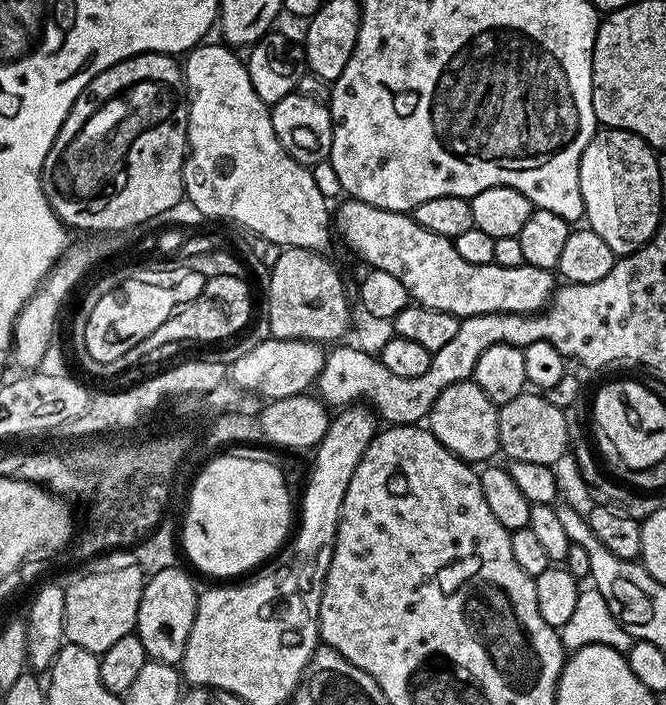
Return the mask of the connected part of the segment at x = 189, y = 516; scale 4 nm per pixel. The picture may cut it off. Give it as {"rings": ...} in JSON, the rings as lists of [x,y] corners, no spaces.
{"rings":[[[220,456],[217,458],[217,460],[210,461],[209,464],[206,465],[205,468],[202,469],[201,472],[197,474],[196,481],[194,481],[192,484],[192,493],[190,493],[188,496],[188,513],[186,513],[184,516],[184,548],[182,544],[183,555],[185,552],[185,554],[188,555],[189,558],[192,559],[193,562],[196,563],[197,566],[200,567],[202,571],[209,572],[209,574],[212,576],[240,576],[243,574],[243,572],[250,571],[251,568],[255,566],[255,564],[260,564],[263,562],[264,559],[267,558],[267,556],[274,555],[275,552],[279,550],[280,543],[282,543],[284,539],[286,538],[287,540],[289,539],[290,533],[288,534],[288,527],[290,527],[292,524],[291,526],[292,528],[294,524],[294,504],[292,508],[292,500],[294,500],[293,493],[288,491],[288,487],[286,486],[286,482],[284,481],[284,475],[282,475],[280,472],[279,463],[272,461],[271,464],[271,462],[268,460],[251,460],[251,458],[248,456]]]}

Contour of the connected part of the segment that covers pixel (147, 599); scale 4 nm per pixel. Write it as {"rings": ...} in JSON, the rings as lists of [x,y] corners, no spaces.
{"rings":[[[175,566],[152,574],[145,583],[142,602],[138,606],[135,635],[139,636],[148,660],[163,664],[181,663],[191,627],[194,626],[198,587],[186,573],[179,570]]]}

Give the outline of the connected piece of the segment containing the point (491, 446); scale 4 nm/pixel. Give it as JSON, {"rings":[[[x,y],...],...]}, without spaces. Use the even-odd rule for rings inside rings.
{"rings":[[[464,380],[460,384],[442,390],[438,402],[434,402],[430,417],[430,431],[453,454],[465,462],[488,460],[500,452],[498,438],[498,408],[472,380]]]}

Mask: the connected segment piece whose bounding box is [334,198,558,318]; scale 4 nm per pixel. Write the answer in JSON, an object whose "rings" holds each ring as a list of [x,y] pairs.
{"rings":[[[351,198],[343,202],[334,212],[334,228],[339,239],[341,236],[352,247],[353,254],[368,263],[369,269],[385,271],[398,278],[415,303],[461,318],[499,312],[535,314],[548,307],[558,284],[549,269],[529,264],[474,266],[474,262],[465,262],[460,257],[453,241],[418,226],[407,212],[382,210]]]}

